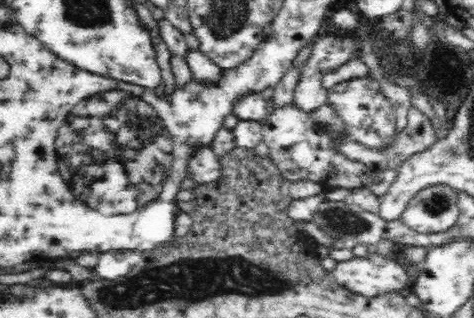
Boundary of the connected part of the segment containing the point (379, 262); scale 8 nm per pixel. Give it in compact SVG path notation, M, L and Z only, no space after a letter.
M370 253L351 261L340 262L335 279L349 291L366 297L386 296L409 285L410 275L392 254Z

